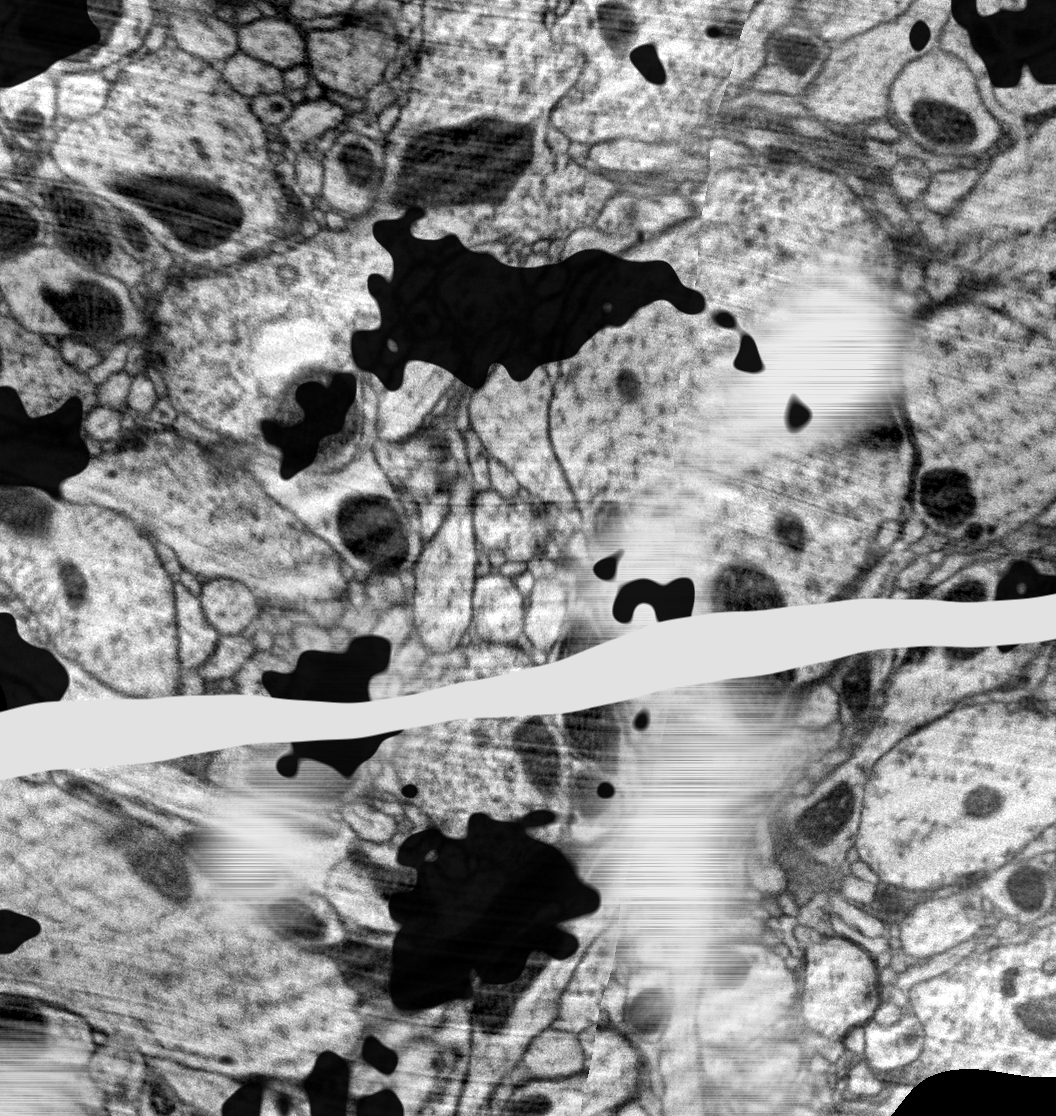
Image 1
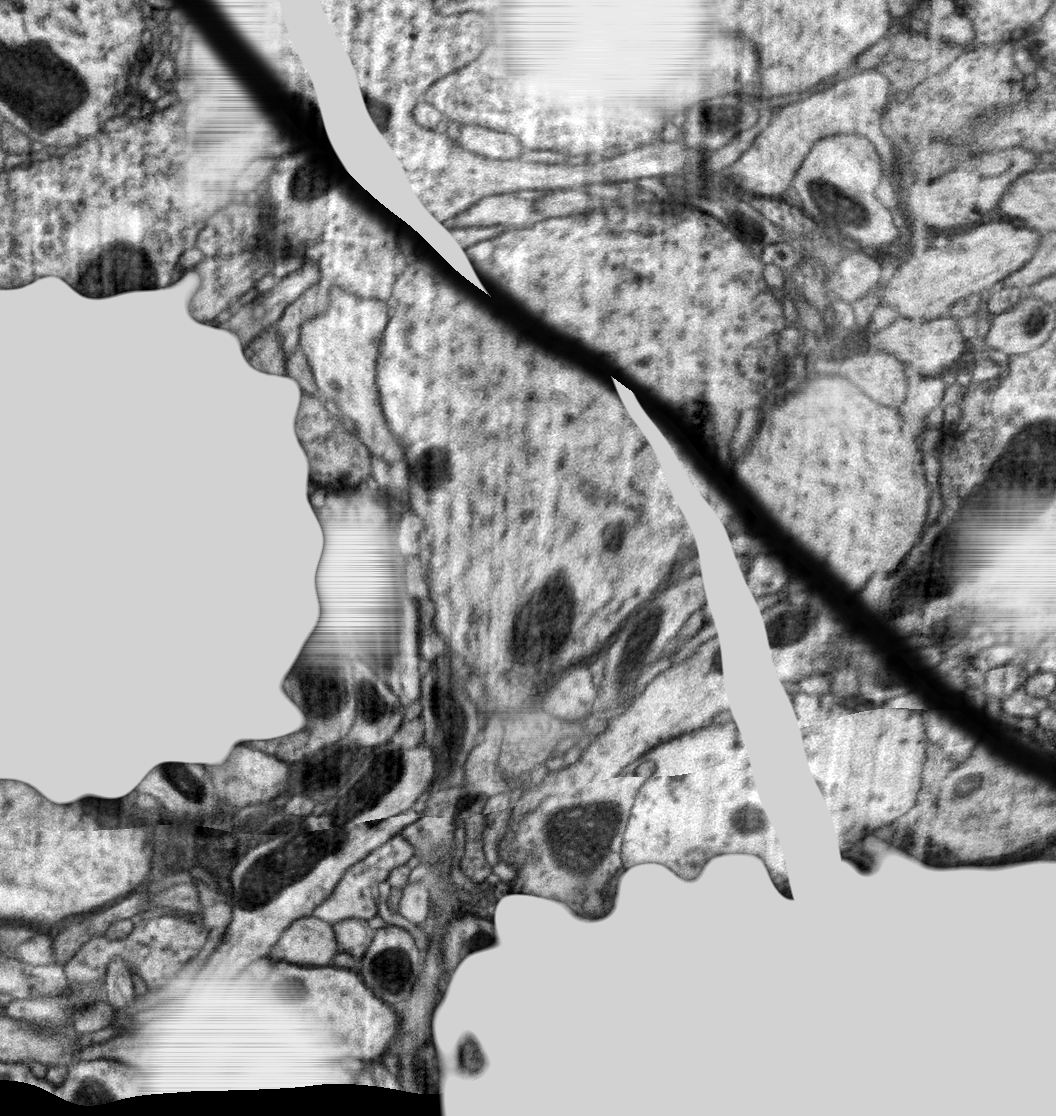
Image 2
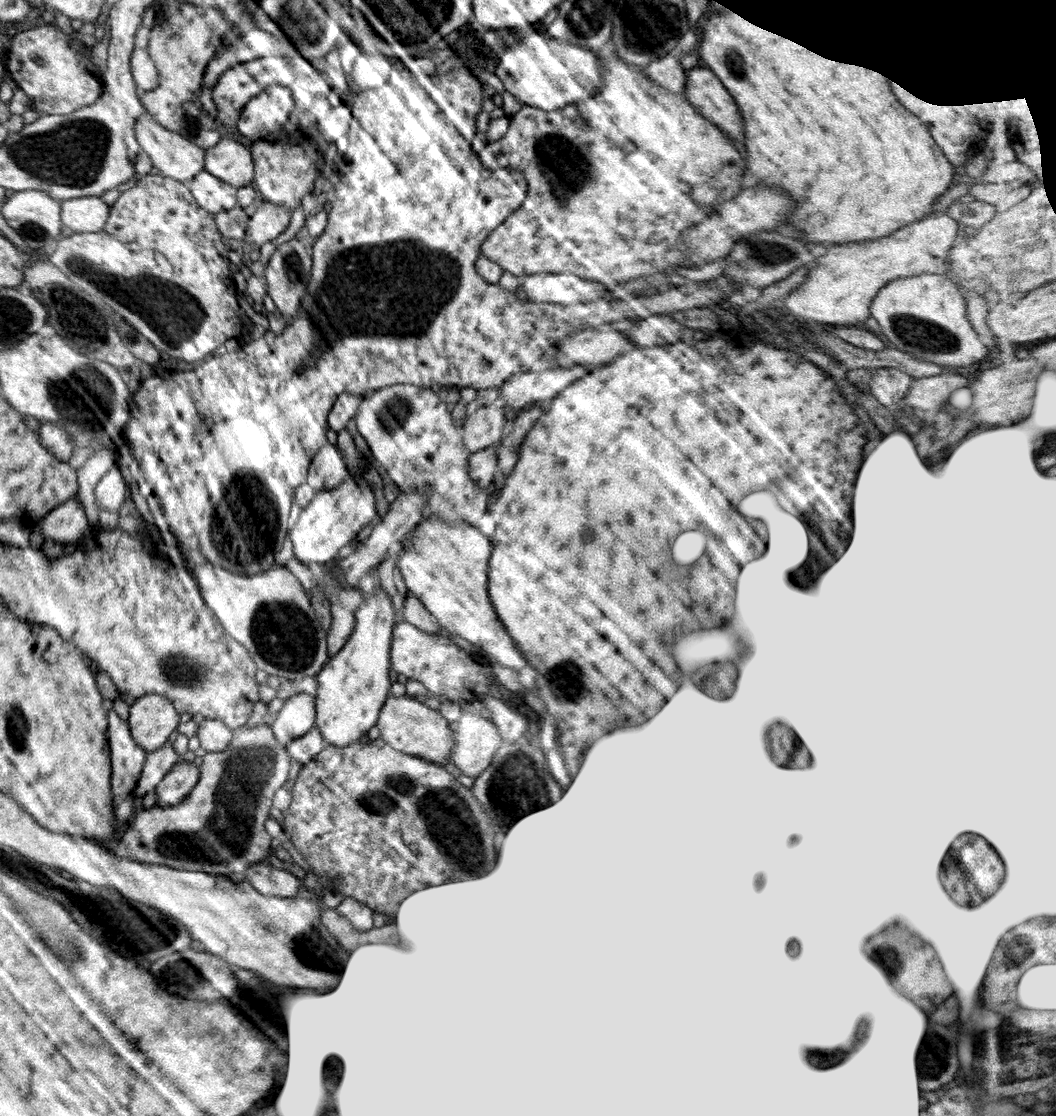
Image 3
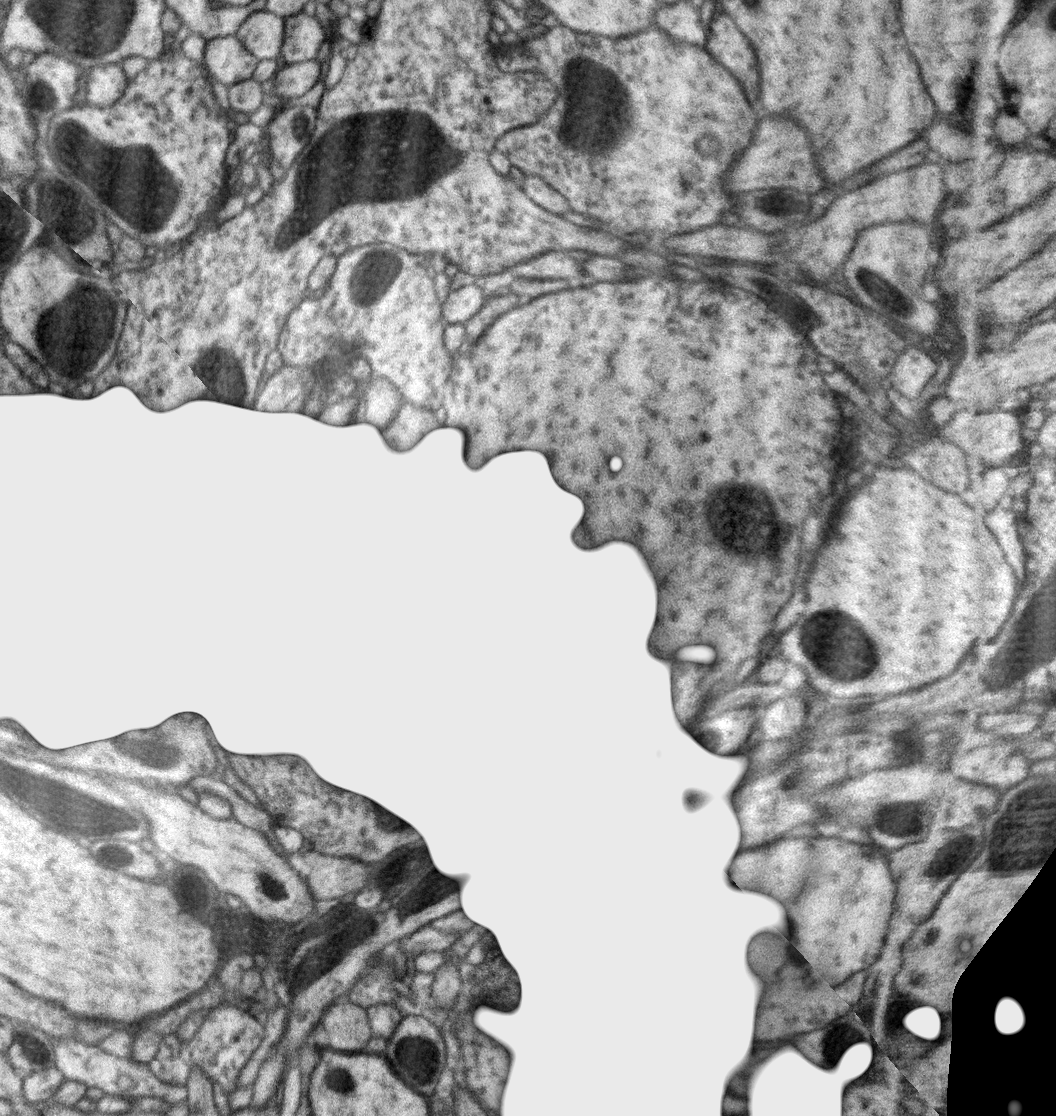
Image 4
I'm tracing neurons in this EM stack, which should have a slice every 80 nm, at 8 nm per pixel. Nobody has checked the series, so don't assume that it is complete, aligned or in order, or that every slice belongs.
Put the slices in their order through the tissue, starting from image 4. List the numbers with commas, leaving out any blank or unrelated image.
4, 2, 3, 1

